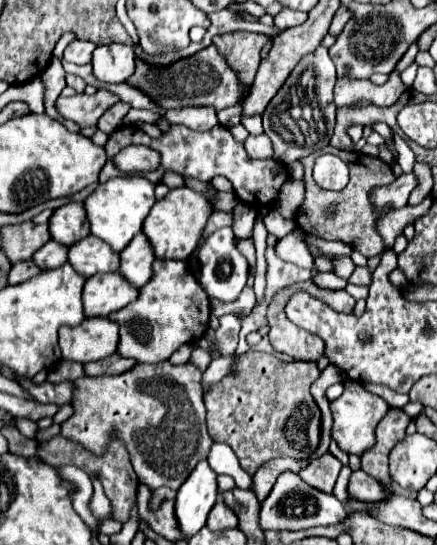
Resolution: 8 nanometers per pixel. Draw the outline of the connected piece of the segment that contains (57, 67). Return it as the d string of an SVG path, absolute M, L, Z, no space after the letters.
M52 58L48 68L42 74L44 78L44 86L46 86L46 114L54 120L61 122L69 131L79 132L80 127L71 120L63 119L58 112L56 112L56 98L60 96L62 88L66 86L64 82L64 68L60 64L58 58Z

